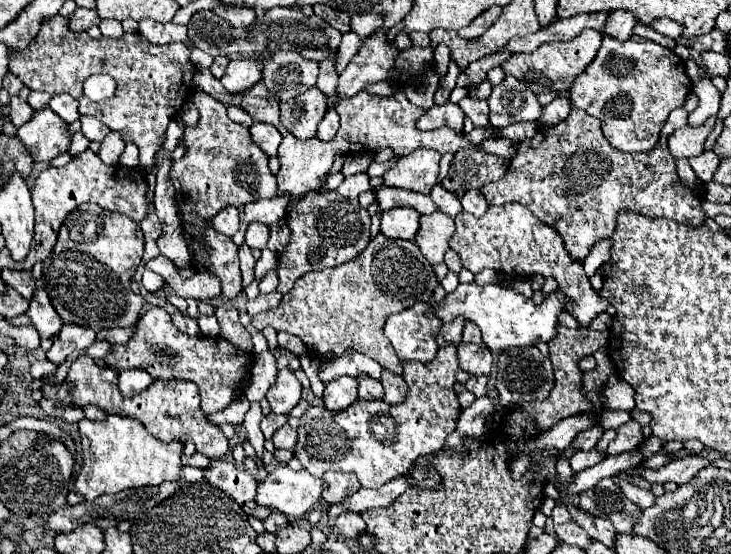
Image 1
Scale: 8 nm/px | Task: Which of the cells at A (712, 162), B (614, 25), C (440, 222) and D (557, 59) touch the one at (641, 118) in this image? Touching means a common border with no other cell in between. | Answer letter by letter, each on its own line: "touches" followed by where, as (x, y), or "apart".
A: apart
B: touches (616, 38)
C: apart
D: touches (588, 64)

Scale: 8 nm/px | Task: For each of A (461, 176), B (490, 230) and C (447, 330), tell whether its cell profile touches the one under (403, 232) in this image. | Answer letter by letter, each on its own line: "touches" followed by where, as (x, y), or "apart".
A: apart
B: apart
C: apart

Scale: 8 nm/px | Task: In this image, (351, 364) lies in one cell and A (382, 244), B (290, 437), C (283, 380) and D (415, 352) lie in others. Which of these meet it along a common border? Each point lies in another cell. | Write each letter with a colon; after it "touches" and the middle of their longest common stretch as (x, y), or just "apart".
A: touches (364, 355)
B: apart
C: apart
D: apart

